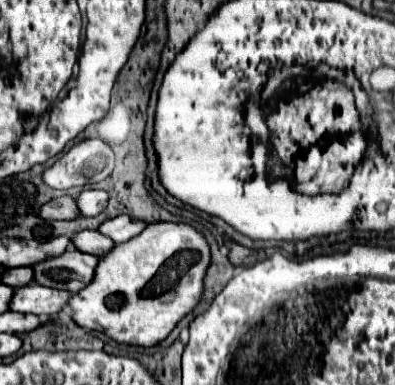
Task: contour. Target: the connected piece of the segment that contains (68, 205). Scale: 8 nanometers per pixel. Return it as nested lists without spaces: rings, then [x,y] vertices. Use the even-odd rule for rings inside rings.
[[[59,197],[59,199],[51,199],[49,203],[45,203],[37,215],[41,219],[75,219],[79,217],[79,211],[75,207],[73,197]]]

